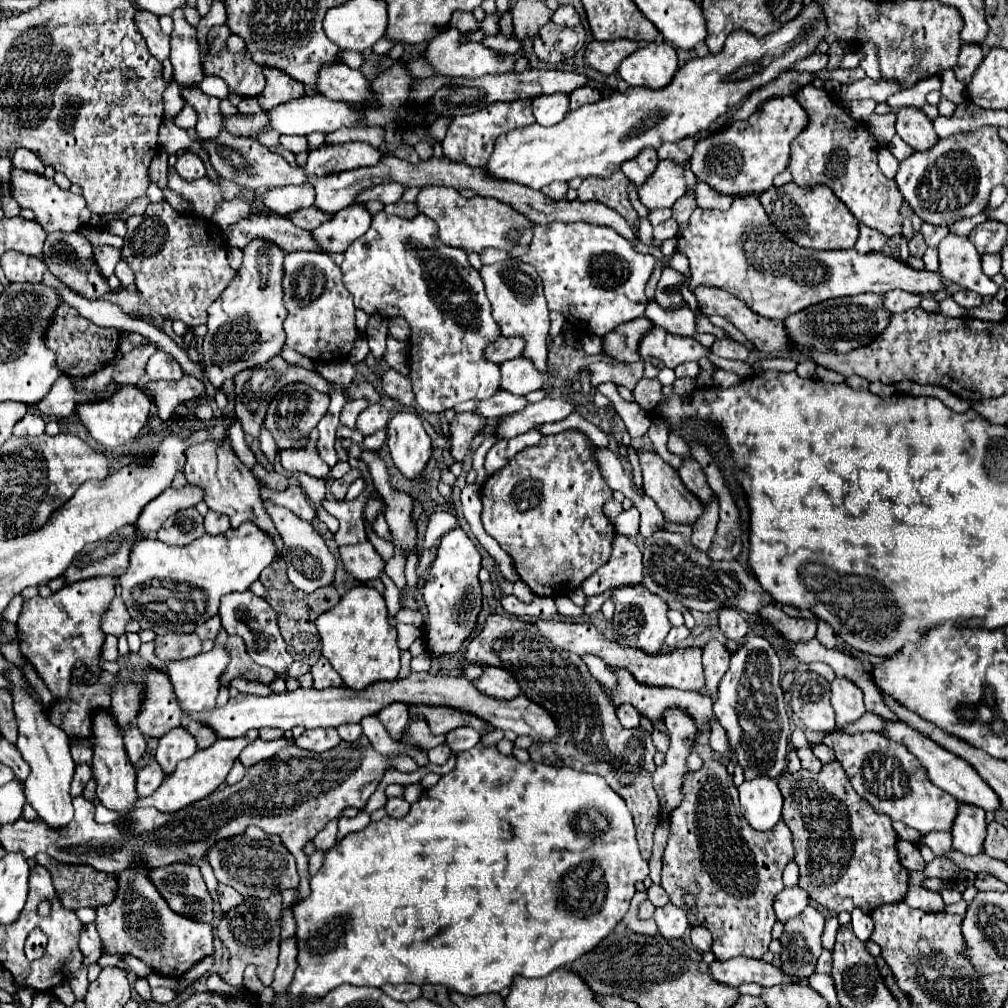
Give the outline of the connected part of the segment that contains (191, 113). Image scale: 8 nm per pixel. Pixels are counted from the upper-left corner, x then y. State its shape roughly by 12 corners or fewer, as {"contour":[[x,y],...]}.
{"contour":[[190,106],[174,116],[178,128],[194,128],[198,112]]}

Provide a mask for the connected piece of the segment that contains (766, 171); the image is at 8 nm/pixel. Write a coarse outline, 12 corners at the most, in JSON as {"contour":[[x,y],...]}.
{"contour":[[770,98],[698,140],[690,170],[726,196],[758,196],[788,168],[808,114]]}

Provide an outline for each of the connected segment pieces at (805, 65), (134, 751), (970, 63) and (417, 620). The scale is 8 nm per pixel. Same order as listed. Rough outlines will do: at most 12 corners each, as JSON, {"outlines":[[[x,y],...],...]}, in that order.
{"outlines":[[[814,54],[802,60],[798,68],[792,70],[808,70],[818,72],[826,68],[830,54]],[[136,726],[124,732],[124,746],[132,764],[144,750],[144,736]],[[962,44],[956,78],[966,86],[984,58],[982,48]],[[402,608],[390,624],[412,624],[420,632],[424,630],[424,618],[420,610]]]}

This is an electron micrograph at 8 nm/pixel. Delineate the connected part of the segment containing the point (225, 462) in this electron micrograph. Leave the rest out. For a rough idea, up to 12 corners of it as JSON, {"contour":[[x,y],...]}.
{"contour":[[230,438],[186,450],[186,480],[232,528],[254,522],[282,540],[260,484]]}

